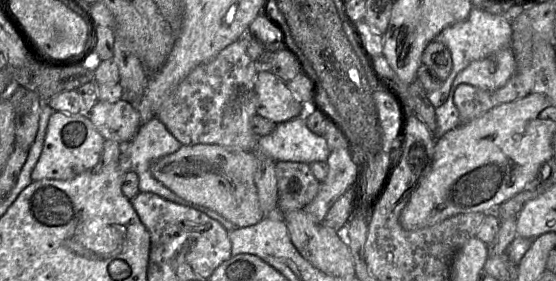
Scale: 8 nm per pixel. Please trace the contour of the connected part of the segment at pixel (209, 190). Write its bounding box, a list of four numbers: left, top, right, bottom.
[150,144,264,228]

